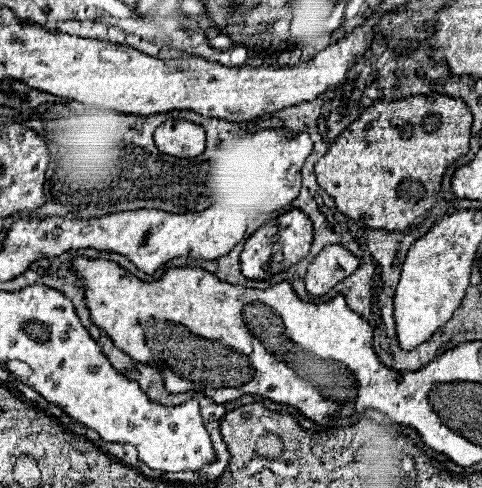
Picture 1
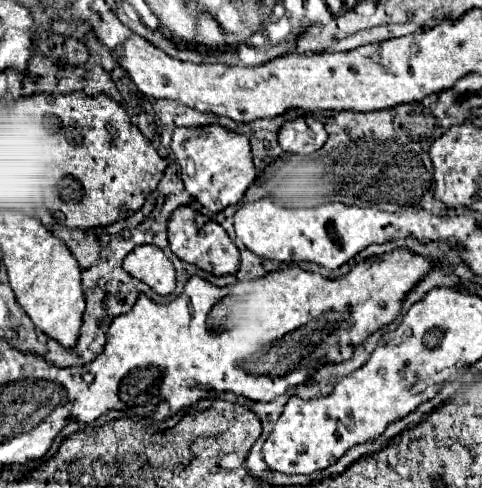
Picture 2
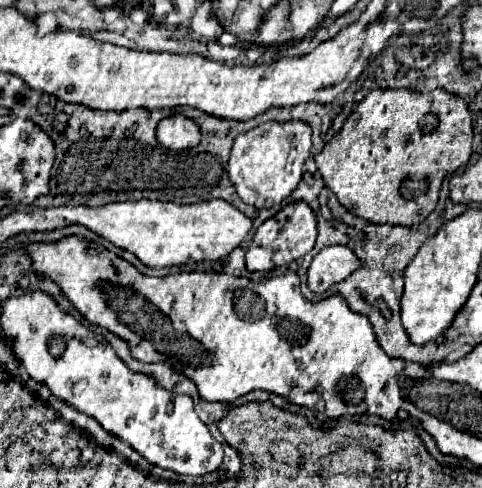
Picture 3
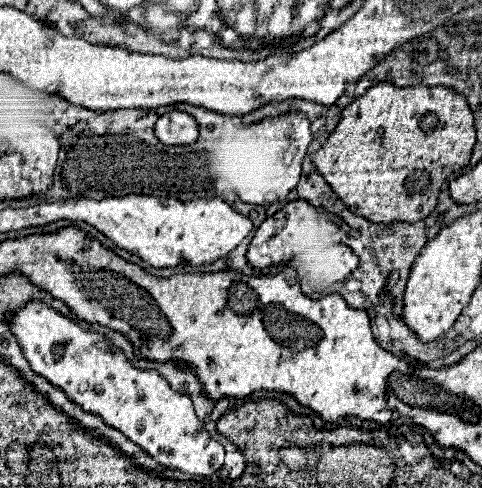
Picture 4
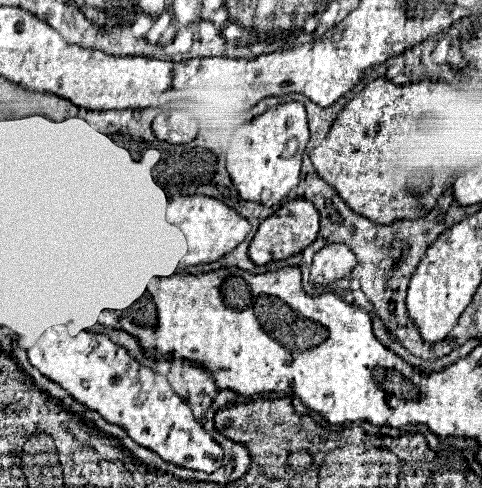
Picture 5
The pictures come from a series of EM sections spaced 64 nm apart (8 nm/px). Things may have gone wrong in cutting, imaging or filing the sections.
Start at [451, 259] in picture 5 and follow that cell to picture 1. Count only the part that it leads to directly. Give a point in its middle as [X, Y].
[437, 273]

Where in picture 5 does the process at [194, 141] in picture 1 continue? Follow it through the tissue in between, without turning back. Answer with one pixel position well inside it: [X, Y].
[174, 126]

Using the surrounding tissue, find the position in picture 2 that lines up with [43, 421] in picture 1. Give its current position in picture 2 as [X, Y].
[438, 421]

